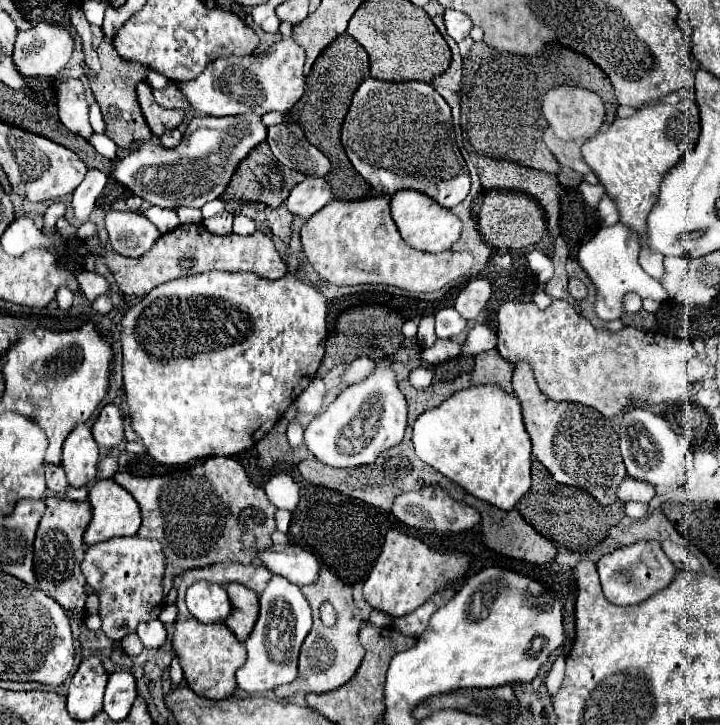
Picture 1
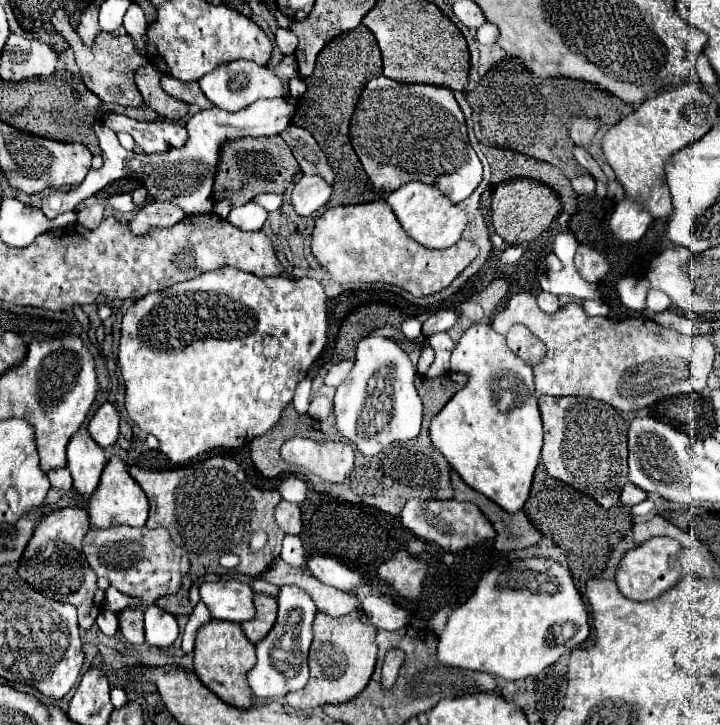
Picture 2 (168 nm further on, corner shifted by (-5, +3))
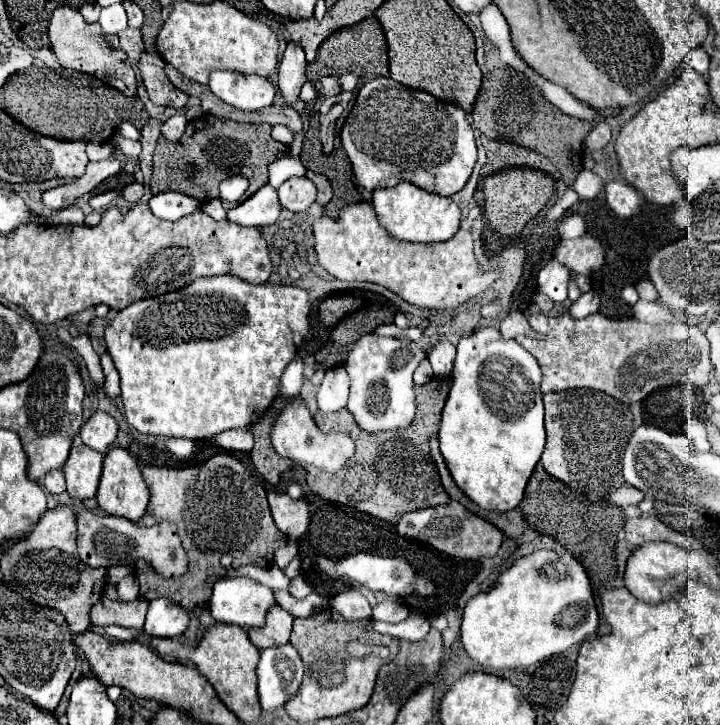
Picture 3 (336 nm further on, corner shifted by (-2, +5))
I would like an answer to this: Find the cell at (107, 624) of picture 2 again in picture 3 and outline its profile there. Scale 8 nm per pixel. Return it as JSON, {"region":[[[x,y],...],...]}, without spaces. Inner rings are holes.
{"region":[[[109,626],[105,628],[105,632],[109,638],[115,638],[115,640],[135,640],[143,634],[143,628],[133,630],[133,628],[123,628],[123,626]]]}

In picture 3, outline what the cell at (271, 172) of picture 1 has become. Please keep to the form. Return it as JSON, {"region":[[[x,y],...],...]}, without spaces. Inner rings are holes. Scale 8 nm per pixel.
{"region":[[[205,116],[205,118],[199,118],[199,120],[189,120],[187,126],[185,126],[185,132],[183,136],[173,142],[173,140],[163,140],[159,136],[157,140],[157,146],[155,146],[155,154],[153,154],[153,178],[151,178],[151,192],[153,194],[159,194],[159,192],[165,192],[165,190],[179,190],[183,194],[191,194],[195,196],[197,200],[201,202],[207,202],[209,198],[219,198],[219,182],[229,178],[229,176],[235,176],[235,174],[241,174],[249,180],[249,190],[241,196],[239,202],[245,202],[249,196],[253,196],[263,184],[267,184],[269,180],[269,174],[267,174],[267,166],[281,158],[281,156],[287,156],[289,154],[289,146],[277,142],[271,138],[271,126],[269,124],[237,124],[237,122],[221,122],[217,120],[215,116]],[[187,164],[197,164],[197,176],[191,180],[189,176],[185,176],[183,168]]]}

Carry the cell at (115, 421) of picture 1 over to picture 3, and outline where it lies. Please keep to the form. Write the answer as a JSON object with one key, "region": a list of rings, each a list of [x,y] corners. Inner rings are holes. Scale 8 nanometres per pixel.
{"region":[[[97,410],[83,426],[79,432],[81,440],[85,446],[105,454],[109,450],[109,446],[115,442],[117,438],[117,422],[107,414]]]}

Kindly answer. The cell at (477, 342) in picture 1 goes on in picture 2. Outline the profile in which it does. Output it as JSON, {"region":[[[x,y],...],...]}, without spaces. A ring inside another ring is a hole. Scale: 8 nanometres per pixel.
{"region":[[[478,322],[472,324],[456,344],[452,352],[452,370],[468,374],[468,384],[458,390],[450,398],[450,402],[432,418],[430,440],[434,448],[438,448],[438,452],[448,460],[450,468],[458,472],[458,476],[470,488],[478,490],[504,510],[518,512],[530,494],[534,470],[540,462],[542,450],[542,422],[534,396],[532,368],[510,352],[510,348],[506,346],[506,338],[496,334],[490,324]],[[498,390],[506,390],[512,394],[512,404],[508,406],[508,410],[498,408]]]}

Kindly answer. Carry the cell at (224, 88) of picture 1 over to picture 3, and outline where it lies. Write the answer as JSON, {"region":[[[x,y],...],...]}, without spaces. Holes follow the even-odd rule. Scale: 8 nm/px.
{"region":[[[229,70],[211,72],[209,88],[225,104],[239,110],[261,110],[271,106],[277,94],[277,88],[267,78],[235,74]]]}

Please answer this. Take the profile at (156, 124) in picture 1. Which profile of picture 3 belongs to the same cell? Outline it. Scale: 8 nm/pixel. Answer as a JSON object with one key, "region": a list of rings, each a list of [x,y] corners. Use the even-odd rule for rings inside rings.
{"region":[[[143,52],[137,68],[141,72],[141,78],[143,78],[143,84],[147,88],[149,100],[153,104],[171,106],[171,108],[177,108],[177,110],[181,110],[187,104],[189,96],[169,82],[169,78],[163,70],[163,60],[157,54]]]}

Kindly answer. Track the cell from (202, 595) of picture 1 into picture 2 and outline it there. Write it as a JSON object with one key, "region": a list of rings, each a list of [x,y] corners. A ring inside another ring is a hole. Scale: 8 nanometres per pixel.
{"region":[[[218,580],[200,584],[200,600],[216,620],[244,622],[254,618],[252,588],[238,580]]]}

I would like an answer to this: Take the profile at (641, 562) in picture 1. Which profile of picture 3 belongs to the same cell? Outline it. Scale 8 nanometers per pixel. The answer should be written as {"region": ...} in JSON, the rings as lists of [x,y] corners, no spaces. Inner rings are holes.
{"region":[[[649,542],[647,546],[637,548],[629,560],[627,560],[627,570],[625,570],[625,586],[629,592],[643,600],[643,602],[663,602],[679,594],[683,584],[687,584],[685,576],[685,562],[687,562],[687,552],[671,542]]]}

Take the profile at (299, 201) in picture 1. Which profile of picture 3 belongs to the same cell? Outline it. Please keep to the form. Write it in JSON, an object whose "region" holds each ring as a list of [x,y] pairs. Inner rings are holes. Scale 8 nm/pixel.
{"region":[[[305,176],[289,178],[279,188],[281,206],[285,210],[289,210],[289,212],[303,212],[303,210],[307,210],[315,202],[315,196],[317,196],[317,188]]]}

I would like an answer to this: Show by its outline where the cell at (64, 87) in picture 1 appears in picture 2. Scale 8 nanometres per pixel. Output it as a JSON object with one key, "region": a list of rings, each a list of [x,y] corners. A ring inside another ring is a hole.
{"region":[[[284,98],[276,100],[258,100],[250,104],[248,108],[242,108],[240,112],[224,112],[220,108],[210,108],[210,110],[200,110],[194,116],[188,118],[186,130],[188,130],[188,140],[182,148],[178,150],[168,150],[168,154],[144,154],[144,152],[128,152],[120,146],[116,140],[116,134],[106,128],[102,122],[96,122],[92,126],[100,148],[102,148],[102,158],[104,166],[100,170],[90,170],[86,180],[76,188],[76,190],[52,190],[44,200],[42,200],[42,212],[46,218],[54,220],[62,212],[76,210],[76,206],[102,190],[106,184],[120,180],[120,178],[134,178],[144,184],[148,190],[148,196],[152,200],[160,202],[174,202],[176,206],[182,206],[186,214],[208,214],[212,210],[212,186],[216,178],[216,168],[222,156],[220,146],[226,142],[238,140],[238,138],[258,138],[258,136],[274,136],[280,134],[292,120],[294,108],[286,104]]]}

